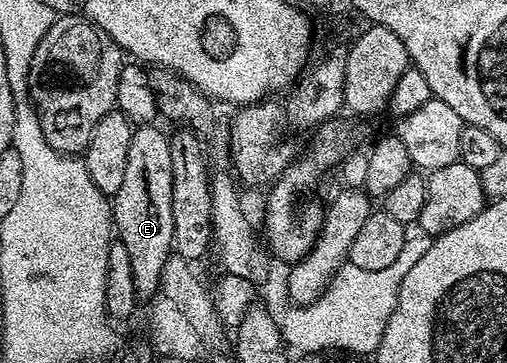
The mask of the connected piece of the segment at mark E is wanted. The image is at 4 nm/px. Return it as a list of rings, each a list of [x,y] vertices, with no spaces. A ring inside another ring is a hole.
[[[139,126],[131,133],[129,159],[121,190],[113,197],[113,232],[129,250],[133,286],[141,298],[160,291],[161,270],[173,255],[173,154],[168,133],[159,126]]]

